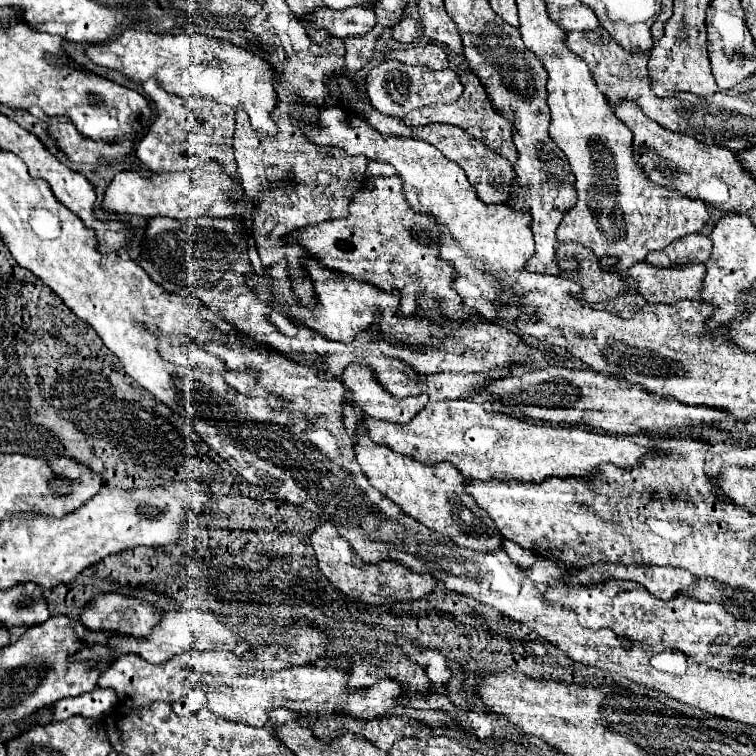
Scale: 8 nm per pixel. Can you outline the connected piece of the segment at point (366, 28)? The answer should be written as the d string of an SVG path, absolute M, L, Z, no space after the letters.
M321 8L315 12L311 18L309 26L313 28L325 28L337 38L347 38L347 36L363 36L373 30L377 24L375 12L369 8L347 8L343 12L335 12L331 8Z

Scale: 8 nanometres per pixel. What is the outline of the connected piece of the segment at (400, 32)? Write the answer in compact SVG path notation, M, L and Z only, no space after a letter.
M405 16L399 20L399 24L393 26L393 38L397 42L403 42L403 44L413 44L419 36L419 28L417 28L417 20Z

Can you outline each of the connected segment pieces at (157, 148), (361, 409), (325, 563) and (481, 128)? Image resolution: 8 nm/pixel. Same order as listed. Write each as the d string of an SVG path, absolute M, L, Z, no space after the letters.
M147 80L143 90L155 104L157 118L153 122L151 132L139 142L135 150L137 160L155 172L167 170L191 170L201 166L207 160L223 160L227 172L237 176L237 165L233 151L233 134L235 134L235 110L219 104L211 104L205 100L183 100L179 96L171 96L155 80Z
M359 362L349 364L349 366L341 372L339 382L351 392L355 412L359 412L359 414L363 414L363 416L377 418L377 420L387 420L387 422L397 422L397 424L407 424L407 422L415 416L415 412L419 412L419 410L429 402L427 394L409 396L409 398L403 398L403 400L391 396L391 394L381 386L381 382L377 380L375 370L369 368L367 364L359 364Z
M325 524L319 526L311 534L311 542L313 542L315 556L319 560L319 568L329 578L329 582L333 586L337 586L345 596L353 596L353 599L359 600L364 604L381 606L381 604L387 604L395 600L399 600L399 602L419 600L421 596L431 592L435 588L435 584L437 584L437 580L431 574L413 572L413 570L405 568L403 564L399 564L395 560L383 560L379 564L354 562L354 557L352 556L355 556L355 552L351 551L348 540L339 536L339 534L335 534L333 528L325 528Z
M457 68L457 74L459 74L459 80L463 82L465 90L455 104L435 104L435 106L427 106L427 108L421 108L421 110L413 110L405 116L405 124L407 126L425 126L429 122L455 124L455 126L463 128L467 134L471 134L477 140L481 140L483 144L487 144L489 148L493 148L495 152L499 152L501 156L505 156L511 164L515 164L517 162L517 150L515 150L515 144L511 140L511 126L495 114L495 110L491 108L491 102L487 100L487 94L485 94L483 86L479 84L479 78L473 72Z

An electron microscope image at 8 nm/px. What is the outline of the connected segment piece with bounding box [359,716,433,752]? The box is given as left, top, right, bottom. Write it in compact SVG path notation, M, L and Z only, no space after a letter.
M383 716L383 718L373 718L373 720L361 720L363 724L363 738L367 738L371 744L375 744L377 748L389 752L393 742L397 738L403 736L419 736L419 738L427 738L433 730L431 726L425 726L417 720L409 720L403 716Z

